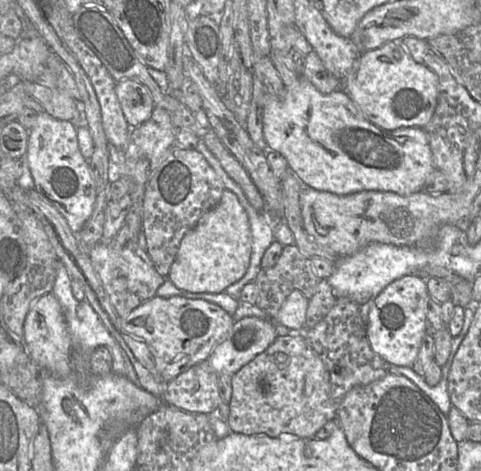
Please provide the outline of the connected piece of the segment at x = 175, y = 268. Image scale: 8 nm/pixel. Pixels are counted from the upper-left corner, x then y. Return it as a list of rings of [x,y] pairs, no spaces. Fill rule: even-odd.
[[[225,189],[219,203],[206,212],[183,237],[167,279],[189,292],[221,293],[240,280],[251,260],[249,217],[238,197]]]

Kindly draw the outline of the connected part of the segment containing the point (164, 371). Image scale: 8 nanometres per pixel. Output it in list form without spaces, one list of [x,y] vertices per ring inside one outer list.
[[[156,295],[121,318],[121,329],[147,344],[157,371],[165,382],[170,382],[192,366],[207,361],[215,346],[225,340],[234,322],[232,315],[206,300]]]

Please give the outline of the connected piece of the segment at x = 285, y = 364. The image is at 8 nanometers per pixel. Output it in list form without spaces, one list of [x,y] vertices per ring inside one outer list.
[[[302,332],[293,336],[278,336],[266,350],[231,376],[231,384],[232,395],[226,423],[234,433],[315,438],[316,433],[327,422],[337,418],[339,402],[332,398],[329,373]]]

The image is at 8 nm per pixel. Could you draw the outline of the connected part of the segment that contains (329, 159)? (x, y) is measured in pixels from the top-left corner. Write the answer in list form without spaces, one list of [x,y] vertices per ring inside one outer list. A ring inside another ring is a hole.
[[[301,75],[294,85],[285,87],[279,94],[265,93],[263,135],[269,150],[281,153],[287,160],[289,171],[294,172],[307,186],[336,195],[373,190],[407,196],[422,190],[426,179],[435,169],[423,128],[382,130],[366,119],[344,90],[322,94]]]

